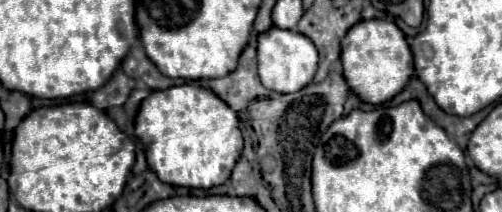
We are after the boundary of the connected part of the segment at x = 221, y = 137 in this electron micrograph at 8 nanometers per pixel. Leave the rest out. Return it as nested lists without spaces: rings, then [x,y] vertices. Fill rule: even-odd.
[[[201,85],[169,87],[163,91],[153,91],[149,97],[145,97],[141,101],[141,107],[135,119],[135,135],[145,145],[147,163],[153,171],[157,171],[157,177],[163,183],[179,185],[179,187],[209,189],[209,187],[225,183],[243,149],[243,137],[239,131],[237,113],[225,101],[221,101],[213,91],[203,89]]]

